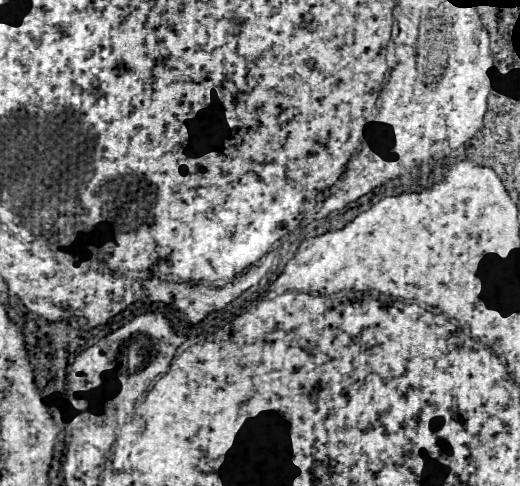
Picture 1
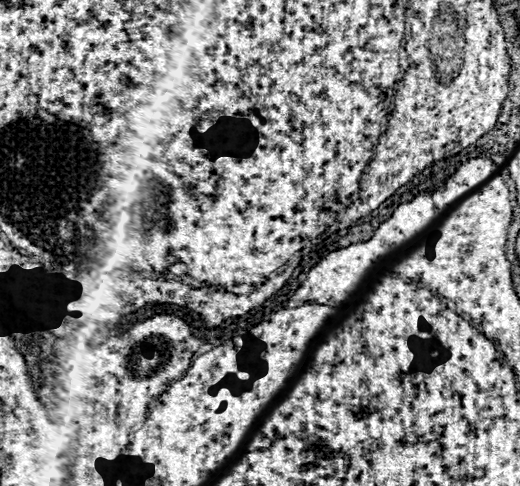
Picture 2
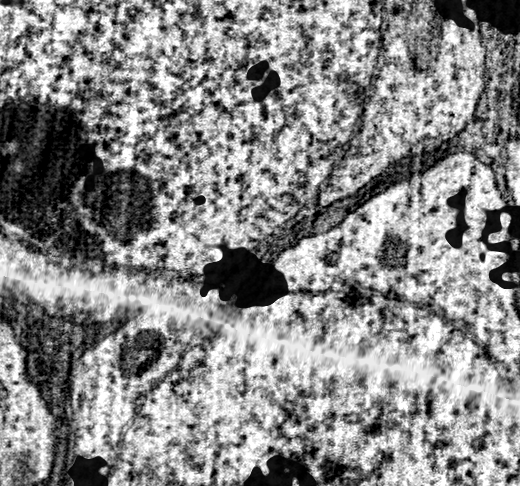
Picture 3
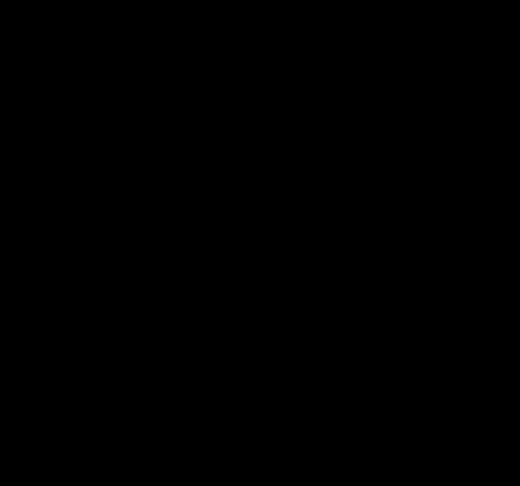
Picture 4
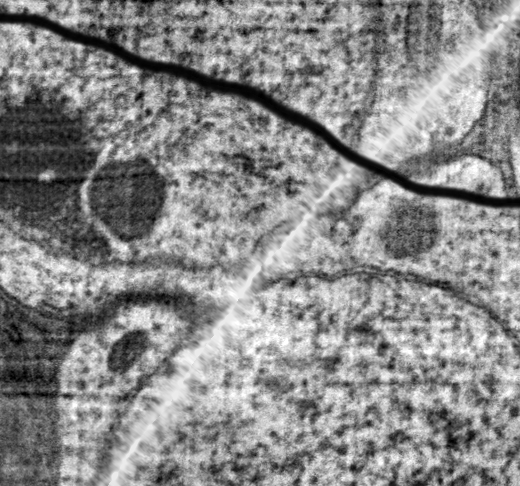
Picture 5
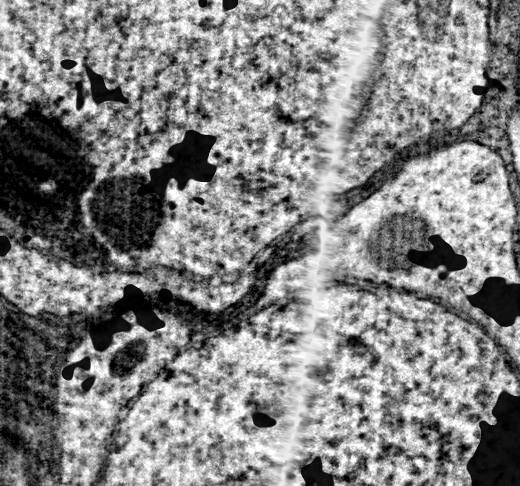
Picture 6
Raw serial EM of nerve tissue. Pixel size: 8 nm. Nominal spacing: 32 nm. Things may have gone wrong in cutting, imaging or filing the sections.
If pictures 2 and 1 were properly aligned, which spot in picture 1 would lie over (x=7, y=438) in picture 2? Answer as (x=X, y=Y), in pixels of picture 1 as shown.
(x=2, y=423)

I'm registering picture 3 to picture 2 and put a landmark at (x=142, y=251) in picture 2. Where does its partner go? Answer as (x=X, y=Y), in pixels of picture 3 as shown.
(x=123, y=249)

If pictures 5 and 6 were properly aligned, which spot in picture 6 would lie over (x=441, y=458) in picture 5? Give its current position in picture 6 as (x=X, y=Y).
(x=434, y=470)

